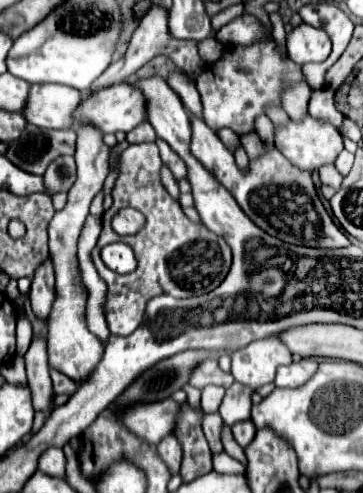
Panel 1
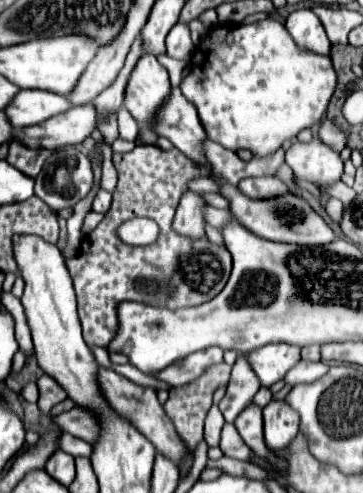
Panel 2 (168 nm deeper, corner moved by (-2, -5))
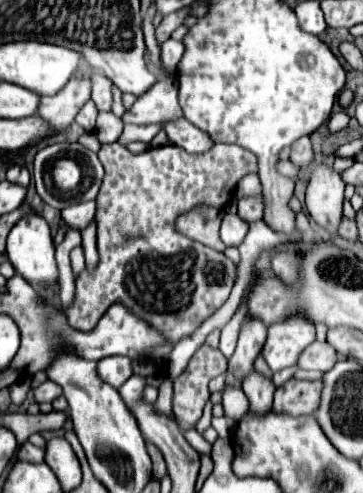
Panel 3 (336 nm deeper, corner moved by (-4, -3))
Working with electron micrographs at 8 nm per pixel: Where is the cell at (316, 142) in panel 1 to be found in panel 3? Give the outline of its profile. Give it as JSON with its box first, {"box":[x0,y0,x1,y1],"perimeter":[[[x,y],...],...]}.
{"box":[306,164,344,232],"perimeter":[[[318,164],[308,180],[306,190],[306,210],[328,232],[338,232],[342,222],[342,198],[344,182],[340,174],[324,164]]]}

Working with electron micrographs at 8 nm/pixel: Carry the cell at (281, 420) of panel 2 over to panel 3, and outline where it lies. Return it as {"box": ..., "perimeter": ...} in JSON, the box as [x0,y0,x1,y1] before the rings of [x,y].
{"box":[274,378,320,414],"perimeter":[[[290,378],[286,384],[278,386],[274,394],[274,412],[288,412],[288,414],[312,414],[316,406],[320,406],[320,380],[296,380]]]}

